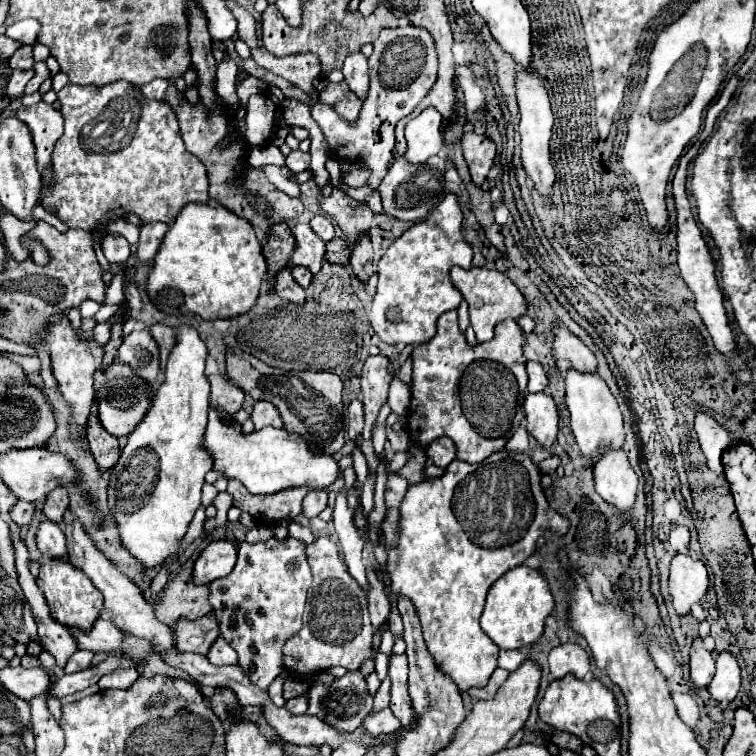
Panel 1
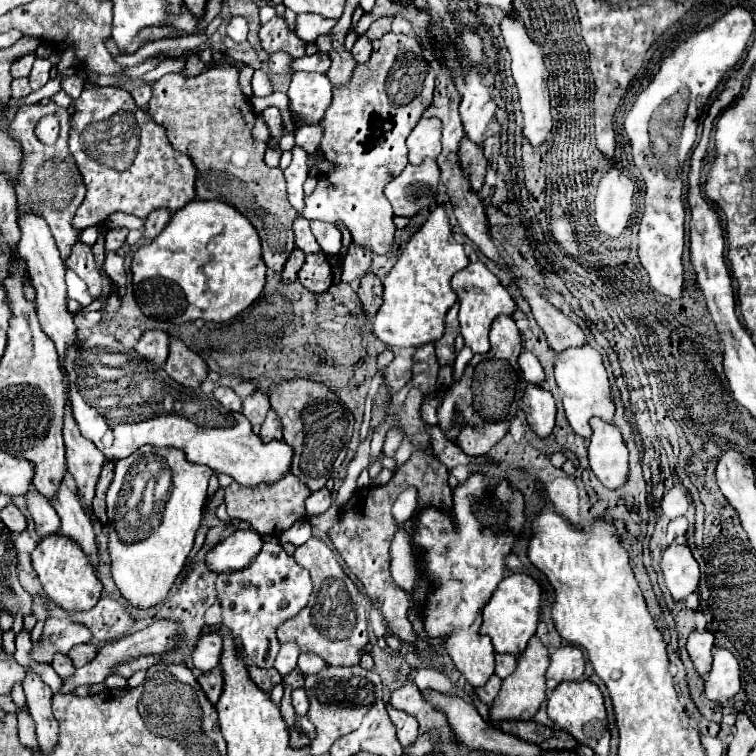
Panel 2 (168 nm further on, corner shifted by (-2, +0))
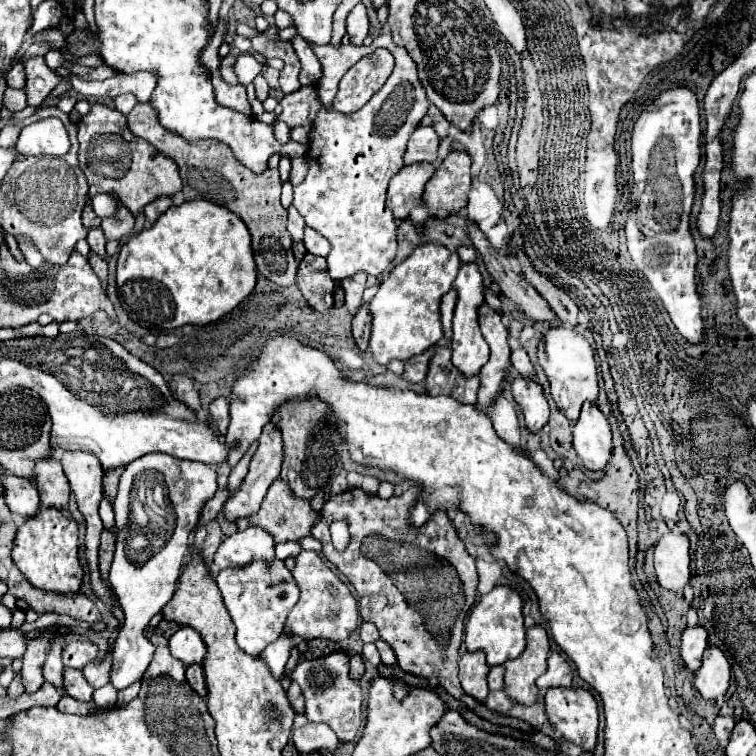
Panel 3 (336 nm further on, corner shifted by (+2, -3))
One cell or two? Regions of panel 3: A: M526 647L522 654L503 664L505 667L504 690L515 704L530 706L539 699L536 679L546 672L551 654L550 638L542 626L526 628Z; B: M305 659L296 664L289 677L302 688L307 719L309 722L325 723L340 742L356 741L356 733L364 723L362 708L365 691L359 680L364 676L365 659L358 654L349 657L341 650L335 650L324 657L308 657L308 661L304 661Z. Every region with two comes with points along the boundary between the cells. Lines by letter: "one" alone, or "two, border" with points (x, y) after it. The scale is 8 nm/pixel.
A: one
B: two, border (349, 657), (348, 675), (358, 682)

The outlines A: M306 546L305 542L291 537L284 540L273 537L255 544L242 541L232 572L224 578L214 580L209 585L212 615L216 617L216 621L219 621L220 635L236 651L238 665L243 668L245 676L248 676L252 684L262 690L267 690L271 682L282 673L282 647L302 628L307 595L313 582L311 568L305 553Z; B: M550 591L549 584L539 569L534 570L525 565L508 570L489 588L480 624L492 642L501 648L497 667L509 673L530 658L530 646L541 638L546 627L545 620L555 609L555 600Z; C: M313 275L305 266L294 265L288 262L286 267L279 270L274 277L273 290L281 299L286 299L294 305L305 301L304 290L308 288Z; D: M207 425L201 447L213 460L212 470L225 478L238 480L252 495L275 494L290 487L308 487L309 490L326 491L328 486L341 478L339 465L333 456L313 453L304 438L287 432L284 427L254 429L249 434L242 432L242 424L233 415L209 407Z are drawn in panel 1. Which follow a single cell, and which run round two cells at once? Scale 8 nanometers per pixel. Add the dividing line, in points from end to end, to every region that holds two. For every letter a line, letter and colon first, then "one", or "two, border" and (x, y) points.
A: one
B: two, border (529, 646), (524, 645), (514, 649), (501, 649)
C: two, border (294, 265), (290, 270), (292, 278), (301, 287), (305, 288)
D: one

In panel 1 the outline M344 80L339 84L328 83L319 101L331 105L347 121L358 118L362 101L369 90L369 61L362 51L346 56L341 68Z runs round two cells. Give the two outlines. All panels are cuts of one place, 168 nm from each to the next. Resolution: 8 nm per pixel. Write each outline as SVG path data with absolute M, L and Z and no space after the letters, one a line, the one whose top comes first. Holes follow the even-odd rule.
M362 51L351 52L346 56L341 70L350 90L363 101L369 90L368 57Z
M346 79L339 84L328 83L319 97L320 103L331 105L336 112L347 121L358 118L362 101L348 87Z

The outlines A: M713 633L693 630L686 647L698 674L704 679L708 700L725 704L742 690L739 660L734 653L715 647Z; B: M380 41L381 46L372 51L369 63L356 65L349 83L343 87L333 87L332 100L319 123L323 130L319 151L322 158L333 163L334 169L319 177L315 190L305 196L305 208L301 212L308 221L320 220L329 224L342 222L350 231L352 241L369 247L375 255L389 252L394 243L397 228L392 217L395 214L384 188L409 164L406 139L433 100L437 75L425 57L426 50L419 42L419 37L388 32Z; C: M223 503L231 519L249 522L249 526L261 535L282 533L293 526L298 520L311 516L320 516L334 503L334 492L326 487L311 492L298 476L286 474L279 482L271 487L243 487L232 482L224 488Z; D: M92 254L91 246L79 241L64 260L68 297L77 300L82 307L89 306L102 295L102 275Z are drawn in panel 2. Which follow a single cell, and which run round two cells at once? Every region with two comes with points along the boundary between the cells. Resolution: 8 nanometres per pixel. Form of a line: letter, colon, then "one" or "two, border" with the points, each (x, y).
A: two, border (715, 647), (712, 650), (711, 667), (703, 677)
B: one
C: two, border (311, 492), (304, 500), (305, 518)
D: two, border (67, 271), (74, 272), (94, 298)

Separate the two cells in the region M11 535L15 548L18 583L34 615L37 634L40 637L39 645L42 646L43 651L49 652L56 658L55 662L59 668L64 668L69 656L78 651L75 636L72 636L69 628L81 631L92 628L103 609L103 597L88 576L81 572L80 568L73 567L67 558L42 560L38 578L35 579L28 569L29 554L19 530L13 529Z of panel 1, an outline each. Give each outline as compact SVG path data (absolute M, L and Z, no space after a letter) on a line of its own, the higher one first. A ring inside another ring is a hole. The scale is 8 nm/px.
M19 530L11 531L13 548L15 548L15 564L18 576L18 583L22 588L26 601L29 602L34 615L37 634L40 637L39 645L42 650L49 652L59 668L66 667L69 656L78 651L75 636L64 624L59 624L52 619L48 609L48 603L44 599L43 591L36 585L34 576L30 573L28 550L21 537Z
M67 558L42 560L39 571L36 585L43 591L52 619L68 629L87 631L92 628L103 609L103 597L88 576L80 568L73 567Z

